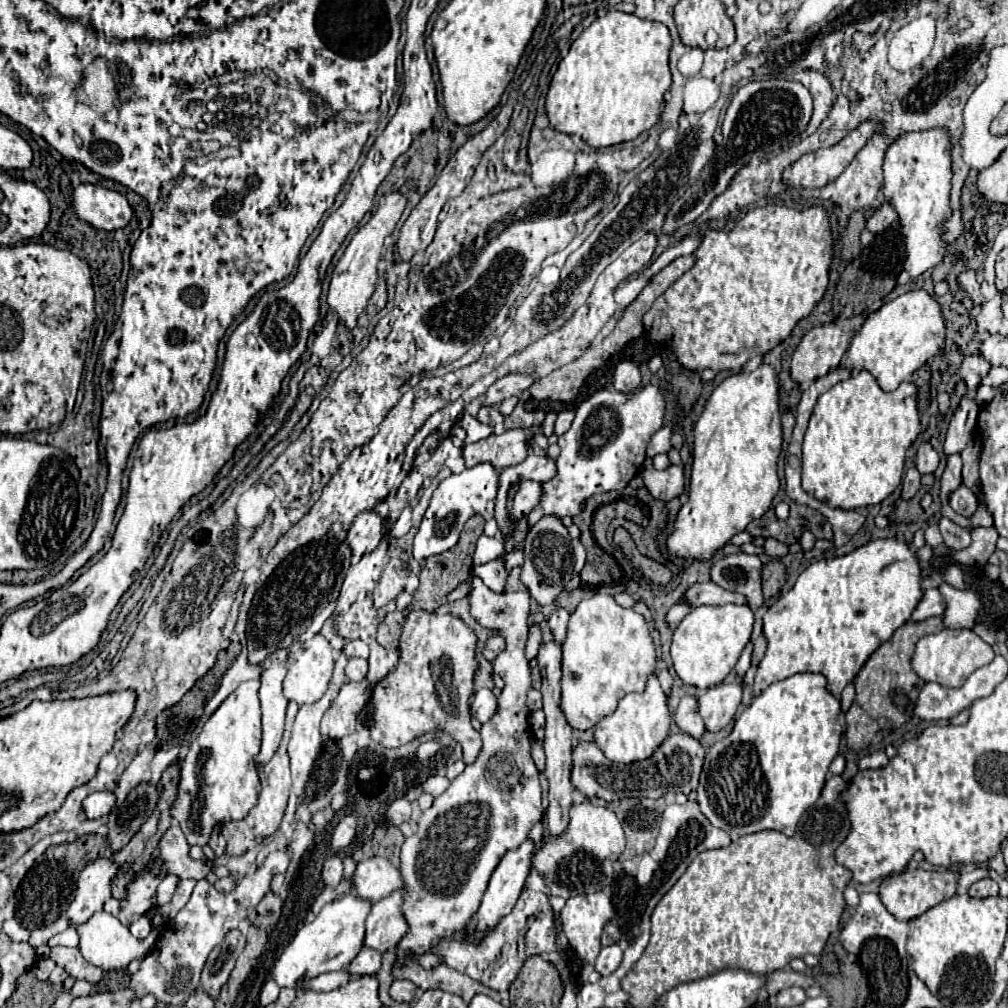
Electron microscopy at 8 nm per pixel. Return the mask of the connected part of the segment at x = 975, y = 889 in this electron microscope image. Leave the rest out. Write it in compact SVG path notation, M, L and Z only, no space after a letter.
M982 879L976 881L970 889L968 889L970 897L992 897L998 895L998 883L994 879Z

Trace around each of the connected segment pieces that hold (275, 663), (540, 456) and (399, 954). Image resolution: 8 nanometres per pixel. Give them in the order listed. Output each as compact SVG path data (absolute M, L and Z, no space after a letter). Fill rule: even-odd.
M276 651L270 655L270 665L262 673L260 685L260 703L262 703L262 749L256 757L258 763L266 763L276 753L282 733L284 733L284 713L286 713L286 697L282 695L282 681L286 677L286 651Z
M536 433L530 441L528 441L528 457L512 467L506 467L500 473L500 489L498 489L498 497L496 497L496 513L494 519L500 527L502 537L506 537L506 533L510 533L510 525L506 525L506 517L508 517L508 491L514 483L518 481L550 481L556 475L556 463L554 459L548 457L546 453L548 449L548 439L542 433Z
M480 577L470 579L470 615L486 629L494 629L504 637L506 649L498 653L492 661L494 673L502 675L504 689L498 697L496 715L482 725L482 753L474 765L468 765L462 775L458 775L450 787L438 795L430 809L426 809L418 821L418 831L408 837L402 845L402 865L400 873L404 879L406 897L402 903L402 913L408 923L408 933L400 939L396 947L396 965L404 965L408 957L430 953L442 939L460 933L474 917L480 907L482 895L486 891L488 879L496 869L502 855L510 849L520 847L528 839L528 831L536 821L542 819L542 789L538 779L538 769L530 755L530 725L526 709L526 695L530 691L530 669L524 657L524 645L528 639L528 613L530 613L530 595L528 591L520 593L494 593L490 591Z

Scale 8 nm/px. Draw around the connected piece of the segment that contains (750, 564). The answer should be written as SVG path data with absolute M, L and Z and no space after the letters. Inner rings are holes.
M734 553L714 561L714 565L710 567L710 581L720 585L722 589L744 595L748 605L758 609L762 605L760 573L762 561L758 555Z

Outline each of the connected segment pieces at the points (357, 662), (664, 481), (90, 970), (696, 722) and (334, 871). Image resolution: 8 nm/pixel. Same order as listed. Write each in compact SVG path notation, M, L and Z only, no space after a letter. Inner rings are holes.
M350 659L346 665L346 677L350 681L362 681L368 673L368 661L366 659Z
M646 457L640 477L644 485L648 487L650 495L654 499L672 501L684 491L684 467L682 465L670 465L666 471L656 471L652 465L652 459Z
M52 947L50 957L58 965L62 965L68 971L68 975L72 975L78 981L84 979L84 981L96 985L102 979L102 969L86 963L78 947Z
M690 695L682 697L682 701L680 701L680 705L678 705L676 713L674 713L674 721L676 721L676 725L684 733L688 733L688 735L692 735L696 739L700 739L706 733L704 721L698 715L698 701L696 701L696 697L690 697Z
M332 855L326 859L324 869L322 869L322 879L330 887L336 887L342 881L342 859L340 857Z

